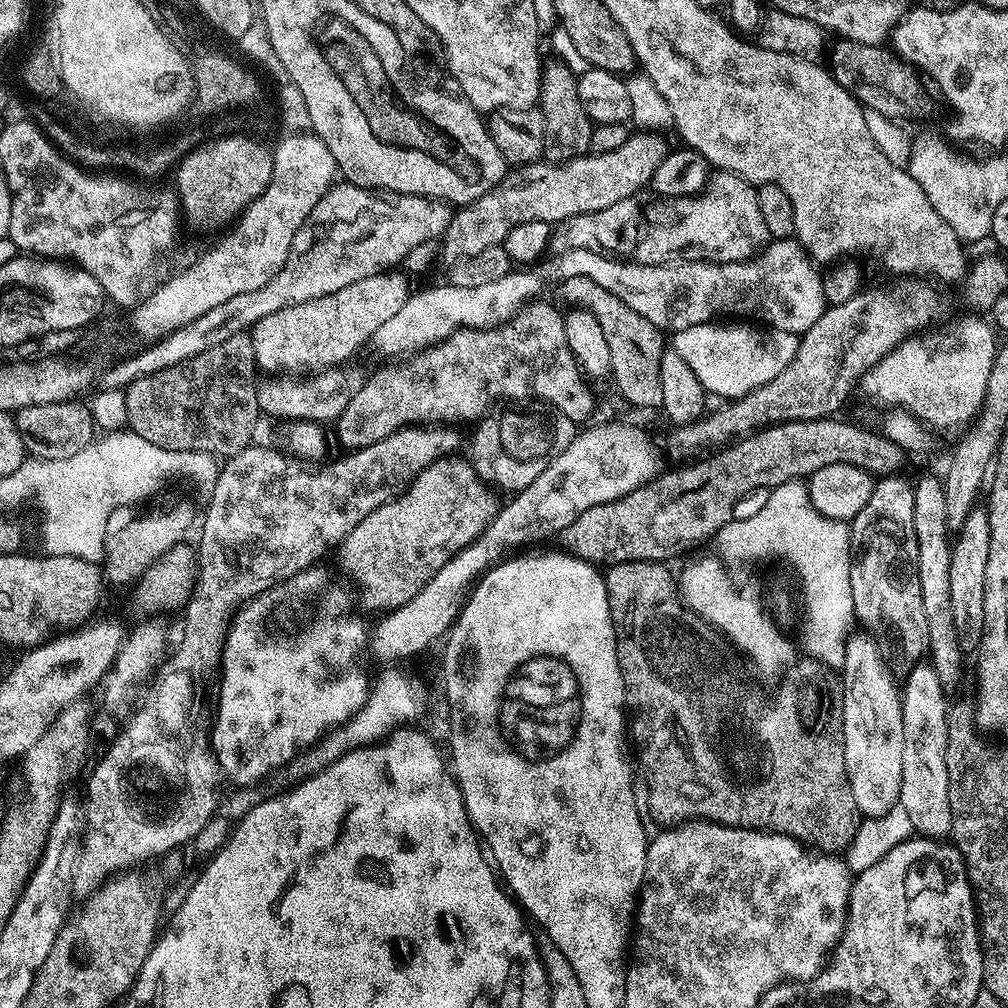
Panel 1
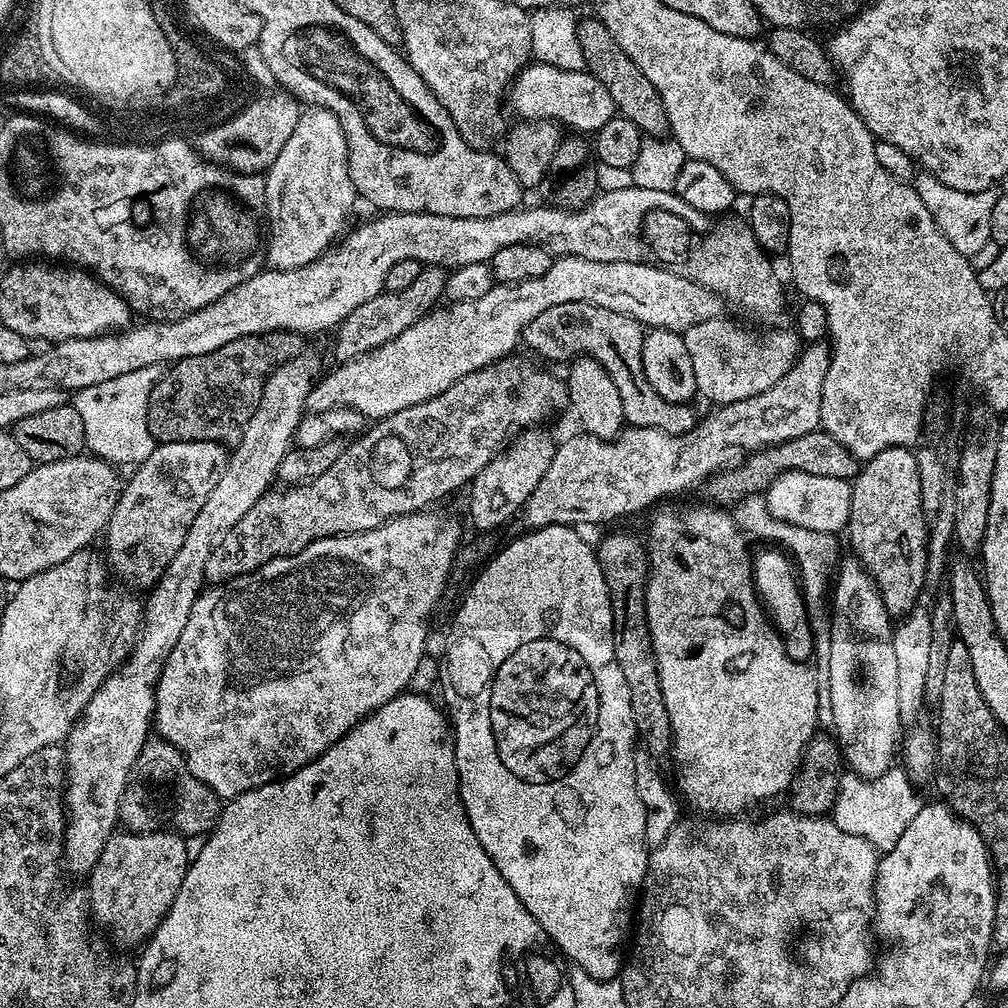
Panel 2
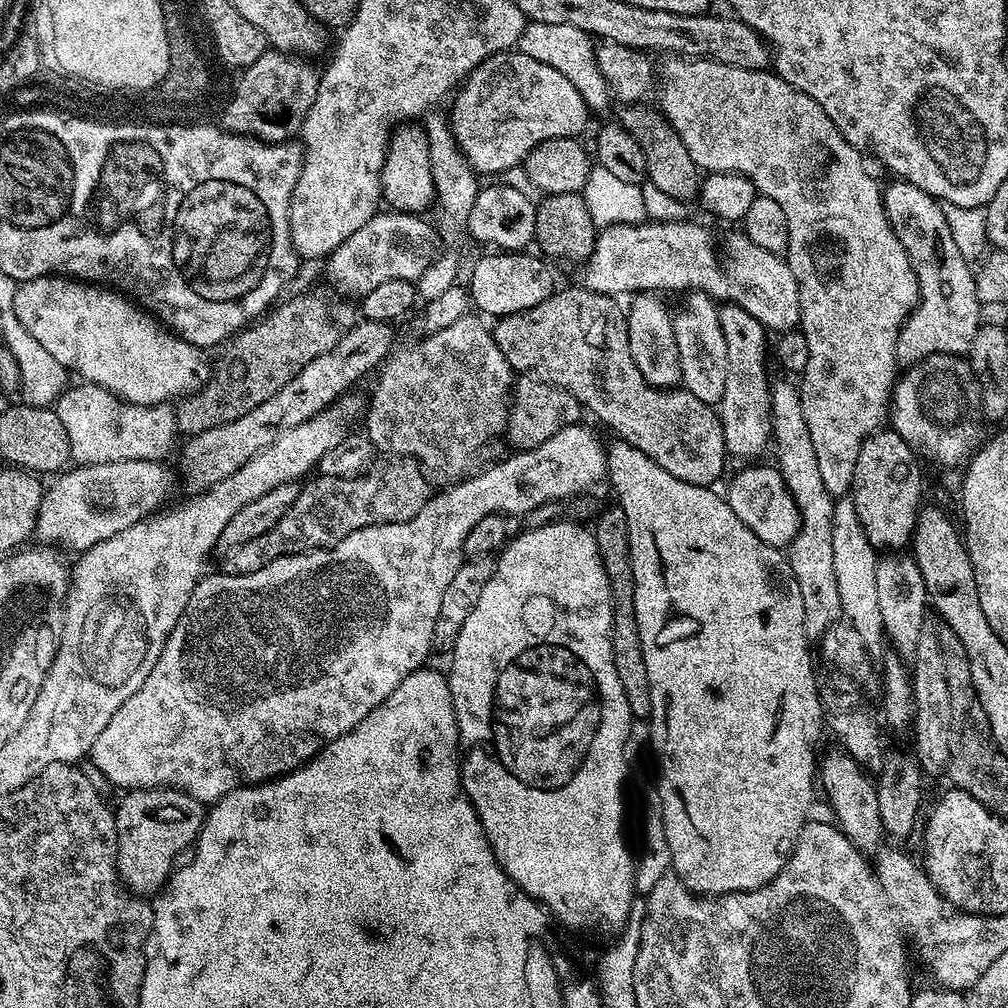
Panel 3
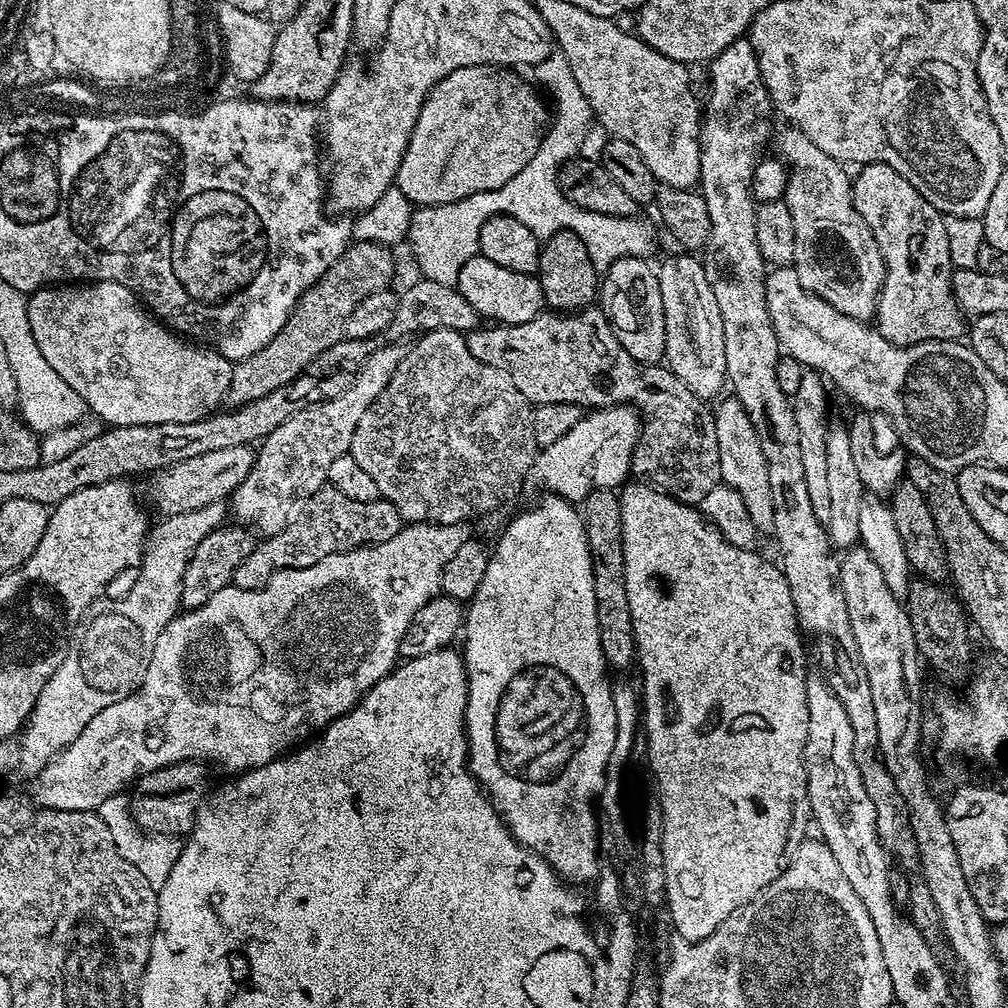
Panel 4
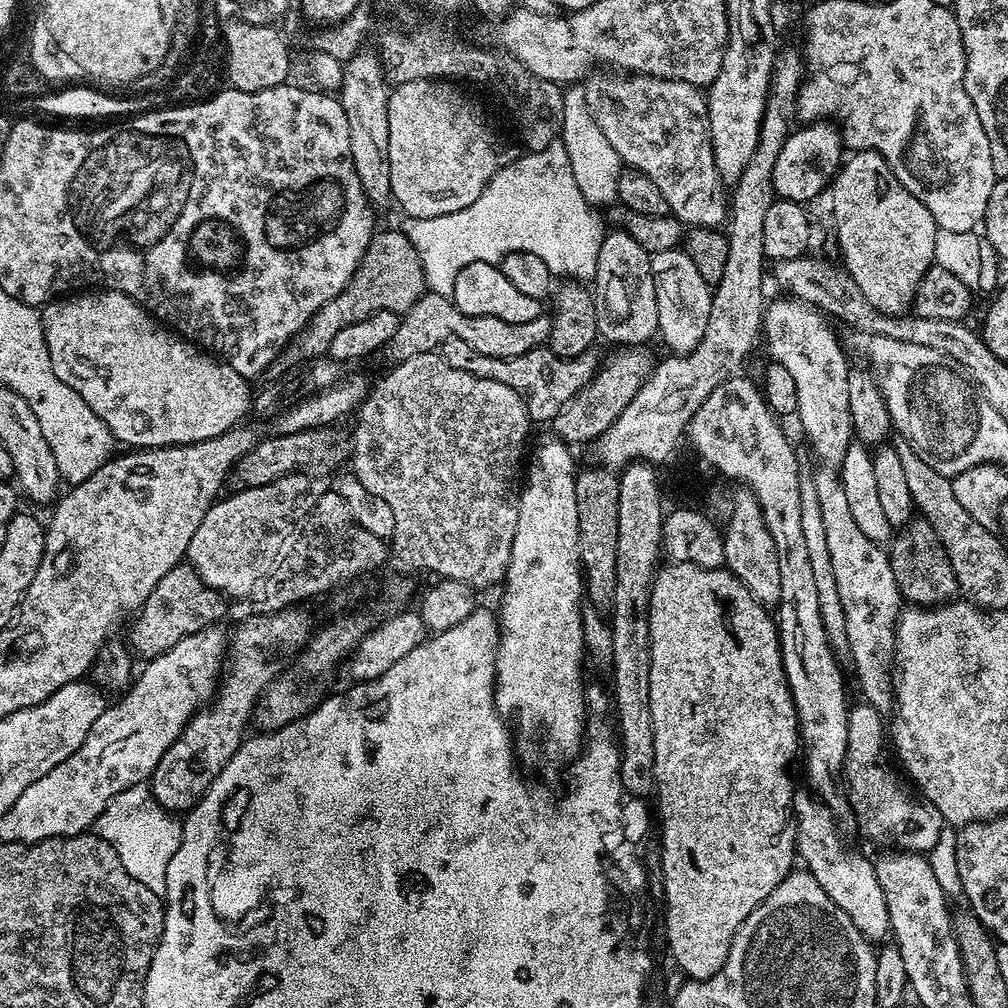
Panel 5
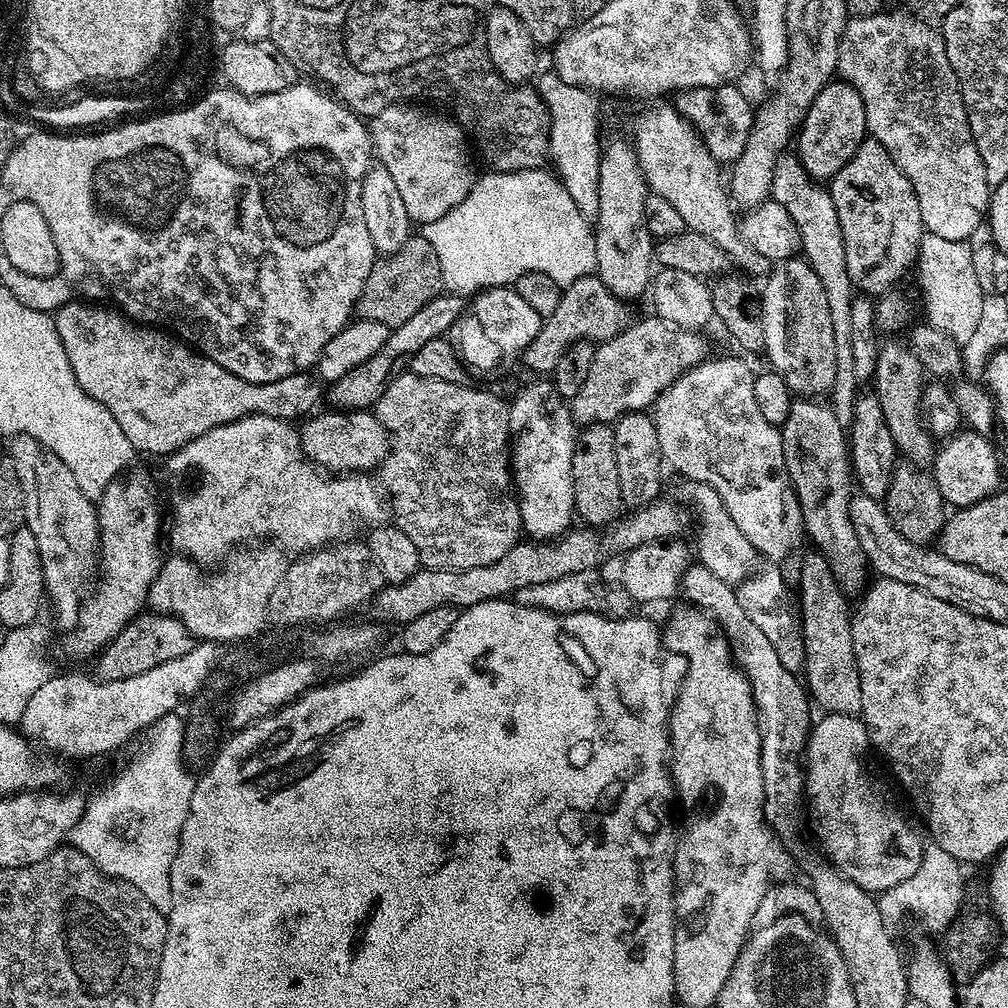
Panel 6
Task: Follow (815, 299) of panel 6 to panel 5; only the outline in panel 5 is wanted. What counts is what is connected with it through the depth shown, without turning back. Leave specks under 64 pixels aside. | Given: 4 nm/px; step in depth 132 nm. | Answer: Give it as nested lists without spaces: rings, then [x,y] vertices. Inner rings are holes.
[[[783,298],[764,309],[763,339],[768,339],[768,352],[773,361],[790,370],[797,390],[798,404],[795,419],[800,419],[812,452],[829,469],[839,469],[846,450],[854,442],[850,422],[850,361],[844,357],[844,348],[832,333],[833,325],[811,304],[795,298]]]

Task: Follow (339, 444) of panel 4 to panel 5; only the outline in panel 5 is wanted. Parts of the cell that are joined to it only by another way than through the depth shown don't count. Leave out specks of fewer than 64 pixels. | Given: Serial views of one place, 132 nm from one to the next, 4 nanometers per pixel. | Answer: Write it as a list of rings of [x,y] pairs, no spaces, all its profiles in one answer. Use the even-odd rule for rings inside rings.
[[[292,472],[288,476],[271,480],[269,484],[257,488],[244,486],[239,489],[241,492],[236,492],[233,496],[225,495],[217,499],[202,518],[202,522],[198,522],[198,530],[194,530],[194,538],[190,538],[187,563],[196,569],[206,586],[210,586],[225,597],[248,596],[251,592],[253,595],[259,589],[260,583],[278,565],[289,559],[290,553],[297,547],[296,535],[299,532],[301,535],[302,529],[307,525],[308,517],[312,515],[318,503],[316,495],[321,491],[322,485],[316,480],[319,479],[303,472]]]

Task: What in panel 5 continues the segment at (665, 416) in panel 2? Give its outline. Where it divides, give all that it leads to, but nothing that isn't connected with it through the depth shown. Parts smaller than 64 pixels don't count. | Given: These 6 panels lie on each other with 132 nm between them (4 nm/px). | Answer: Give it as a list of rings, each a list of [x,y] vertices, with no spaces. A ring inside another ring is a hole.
[[[446,338],[438,349],[441,358],[447,364],[454,366],[454,370],[464,370],[466,374],[474,374],[478,378],[490,378],[494,382],[502,382],[510,386],[522,398],[528,411],[529,421],[544,420],[550,422],[560,413],[562,406],[570,402],[578,390],[582,390],[596,377],[601,367],[601,357],[595,356],[595,351],[589,350],[576,357],[560,357],[548,346],[532,348],[526,354],[516,358],[490,358],[486,354],[478,354],[470,342],[462,342],[462,338]]]

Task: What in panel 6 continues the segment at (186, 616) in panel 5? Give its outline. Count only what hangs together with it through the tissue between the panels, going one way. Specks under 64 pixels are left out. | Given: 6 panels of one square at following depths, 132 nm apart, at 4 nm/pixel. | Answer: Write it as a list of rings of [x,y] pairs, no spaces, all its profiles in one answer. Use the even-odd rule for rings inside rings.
[[[141,614],[131,620],[105,648],[100,649],[94,660],[94,672],[101,680],[134,678],[134,674],[146,674],[146,670],[154,670],[154,666],[170,662],[170,658],[182,658],[182,654],[192,649],[193,643],[193,637],[186,630],[186,626],[176,617]]]

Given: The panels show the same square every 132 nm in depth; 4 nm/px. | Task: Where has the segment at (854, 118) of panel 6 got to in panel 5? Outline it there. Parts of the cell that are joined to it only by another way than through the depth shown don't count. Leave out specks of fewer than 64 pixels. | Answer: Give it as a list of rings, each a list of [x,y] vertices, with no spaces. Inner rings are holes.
[[[827,119],[808,122],[800,127],[788,135],[778,159],[774,162],[772,185],[779,199],[807,205],[808,200],[814,199],[823,188],[825,191],[836,179],[845,159],[846,149],[839,127]]]

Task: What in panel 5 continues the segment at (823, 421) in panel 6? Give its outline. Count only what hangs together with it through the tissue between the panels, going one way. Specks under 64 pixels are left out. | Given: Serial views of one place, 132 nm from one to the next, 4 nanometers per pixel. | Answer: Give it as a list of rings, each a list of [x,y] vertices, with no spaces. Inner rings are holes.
[[[820,470],[812,476],[818,490],[818,507],[826,525],[826,547],[830,550],[830,566],[834,566],[834,582],[838,582],[838,598],[842,598],[842,614],[846,614],[847,655],[852,655],[856,680],[864,691],[863,699],[882,714],[894,708],[894,656],[896,623],[900,620],[902,597],[887,551],[877,541],[866,538],[850,514],[846,490],[842,490],[839,475],[832,470]]]

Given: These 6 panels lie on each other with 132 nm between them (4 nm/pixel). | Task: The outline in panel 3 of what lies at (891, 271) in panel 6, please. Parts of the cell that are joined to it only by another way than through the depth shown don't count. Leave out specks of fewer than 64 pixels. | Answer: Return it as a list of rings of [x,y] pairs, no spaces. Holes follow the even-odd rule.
[[[896,178],[893,181],[889,188],[887,185],[883,189],[884,209],[894,234],[898,234],[898,242],[902,242],[910,258],[920,287],[920,302],[900,328],[896,359],[901,365],[911,366],[934,355],[967,357],[974,334],[978,334],[982,323],[973,265],[962,258],[954,243],[946,214],[940,209],[941,201],[907,180]]]

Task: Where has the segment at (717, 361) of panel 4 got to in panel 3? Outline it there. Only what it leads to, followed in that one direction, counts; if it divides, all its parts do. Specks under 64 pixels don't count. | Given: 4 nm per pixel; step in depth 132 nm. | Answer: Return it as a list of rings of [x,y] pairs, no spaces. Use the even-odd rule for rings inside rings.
[[[693,291],[687,297],[684,309],[675,313],[672,325],[678,342],[678,357],[681,359],[681,381],[697,402],[719,405],[722,390],[726,386],[726,338],[720,325],[720,308],[707,292]]]

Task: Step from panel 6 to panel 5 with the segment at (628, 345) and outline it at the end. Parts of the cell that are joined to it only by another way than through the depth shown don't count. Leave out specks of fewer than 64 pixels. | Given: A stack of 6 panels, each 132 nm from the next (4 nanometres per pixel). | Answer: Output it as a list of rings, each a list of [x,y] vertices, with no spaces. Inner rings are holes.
[[[644,346],[617,347],[613,351],[616,353],[609,360],[603,361],[596,377],[582,390],[578,390],[578,394],[574,394],[570,398],[570,402],[566,402],[566,406],[562,406],[560,413],[550,421],[550,428],[557,432],[553,433],[563,443],[577,446],[576,444],[591,445],[602,433],[610,430],[610,426],[616,421],[618,414],[622,414],[622,410],[626,410],[626,406],[630,406],[634,394],[638,394],[638,390],[652,374],[654,359],[652,360],[648,350]]]

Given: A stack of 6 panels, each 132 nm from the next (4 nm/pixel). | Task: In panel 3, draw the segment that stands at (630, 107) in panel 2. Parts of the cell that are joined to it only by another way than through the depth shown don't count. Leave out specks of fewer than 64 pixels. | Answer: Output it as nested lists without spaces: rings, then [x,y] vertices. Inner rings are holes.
[[[628,102],[618,116],[618,123],[625,128],[642,146],[642,154],[646,158],[647,183],[652,184],[662,194],[666,194],[675,200],[685,202],[695,201],[700,195],[700,181],[702,179],[701,169],[697,168],[694,158],[690,158],[690,150],[682,146],[682,138],[672,128],[671,124],[664,119],[659,111],[651,112],[640,102]]]

